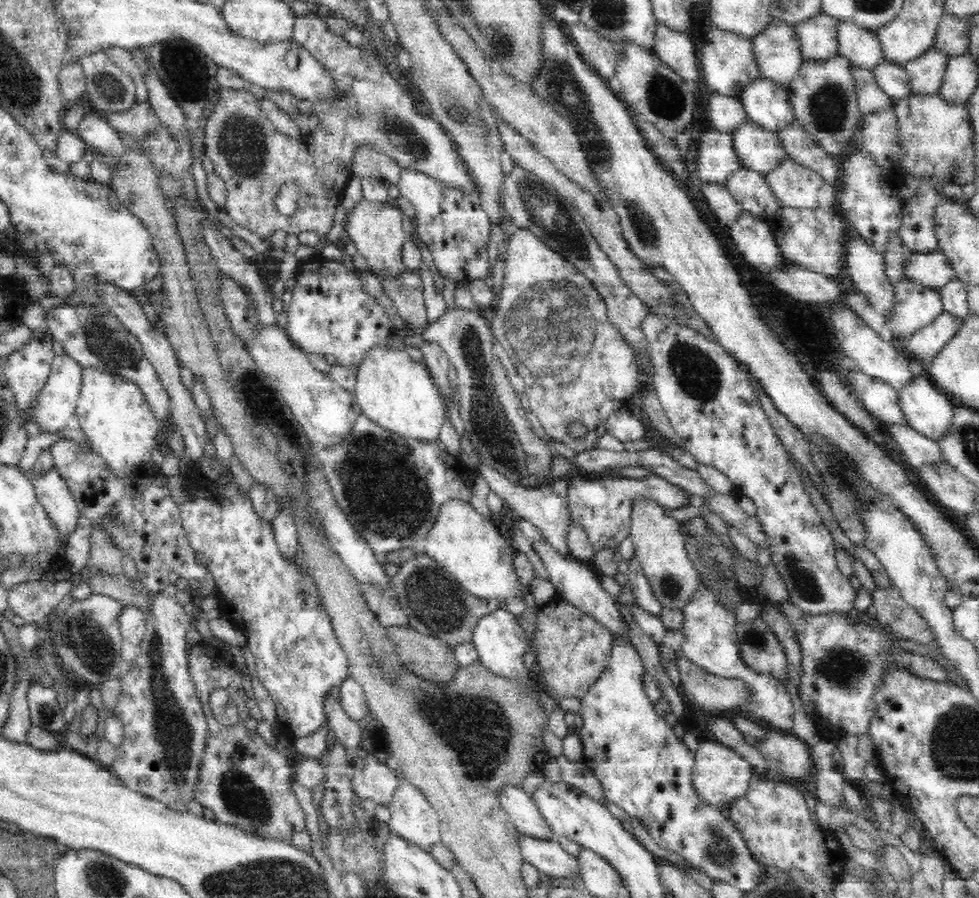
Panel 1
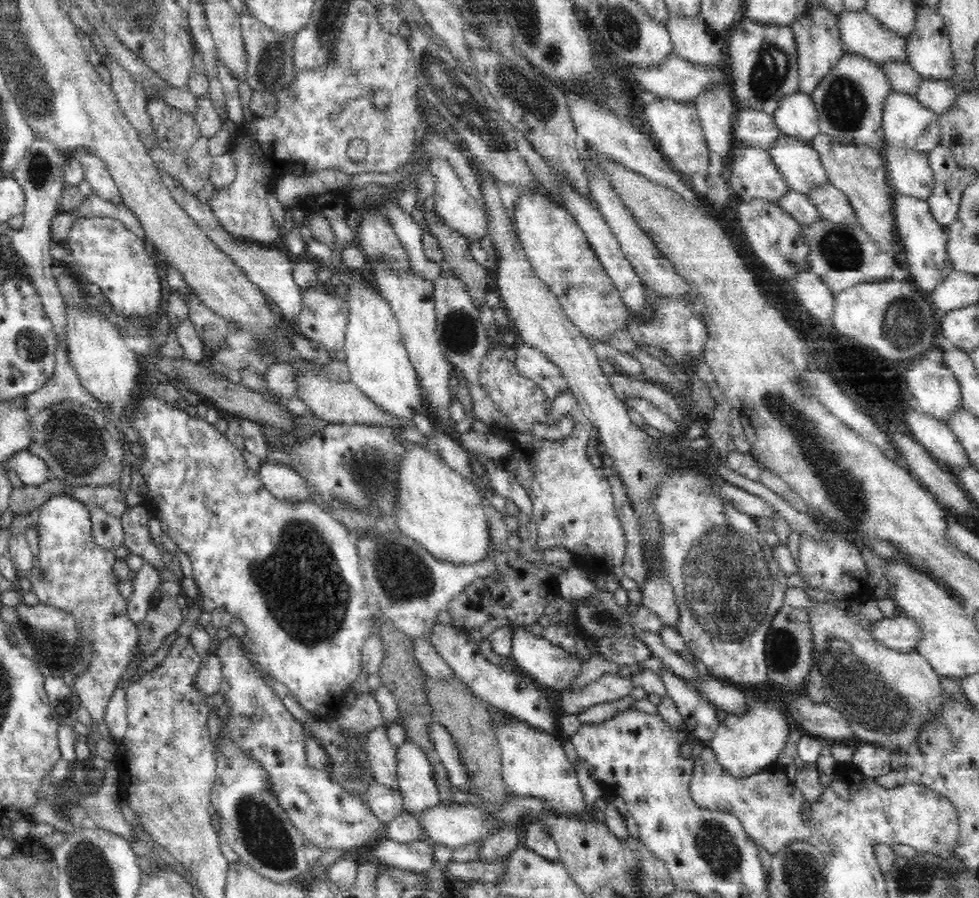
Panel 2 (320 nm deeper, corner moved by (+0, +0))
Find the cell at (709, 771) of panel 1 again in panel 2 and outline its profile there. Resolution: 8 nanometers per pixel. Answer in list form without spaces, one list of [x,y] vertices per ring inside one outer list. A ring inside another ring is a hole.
[[[752,691],[751,697],[754,699],[754,711],[756,712],[752,712],[750,716],[744,716],[744,718],[727,716],[708,740],[709,750],[720,765],[722,773],[735,779],[758,774],[758,772],[773,766],[791,731],[791,725],[788,724],[788,720],[776,704],[761,702],[759,698],[754,698]]]

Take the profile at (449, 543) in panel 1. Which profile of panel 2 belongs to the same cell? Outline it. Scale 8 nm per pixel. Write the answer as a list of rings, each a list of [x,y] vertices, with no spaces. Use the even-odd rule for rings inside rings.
[[[414,449],[402,465],[400,532],[420,545],[430,558],[452,567],[471,567],[491,556],[490,525],[481,490],[465,482],[440,458]]]

